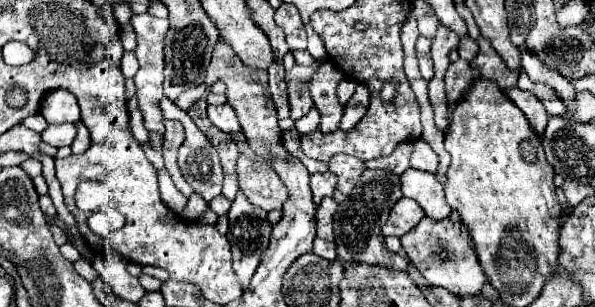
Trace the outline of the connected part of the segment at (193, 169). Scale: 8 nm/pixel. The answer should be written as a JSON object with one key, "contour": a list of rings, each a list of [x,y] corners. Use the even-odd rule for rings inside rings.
{"contour":[[[163,98],[163,100],[161,100],[161,110],[163,110],[163,116],[165,116],[165,118],[175,118],[175,120],[179,120],[179,122],[183,124],[183,128],[185,128],[185,134],[187,134],[187,136],[185,136],[185,142],[181,144],[179,156],[177,156],[177,162],[179,162],[179,168],[181,168],[185,180],[187,180],[187,182],[193,186],[193,190],[195,190],[197,194],[201,194],[207,202],[213,200],[215,196],[221,194],[221,186],[223,186],[223,170],[221,170],[221,164],[219,164],[217,150],[215,150],[213,144],[207,140],[207,136],[195,126],[195,122],[191,120],[191,116],[189,116],[185,110],[177,108],[169,98]]]}

